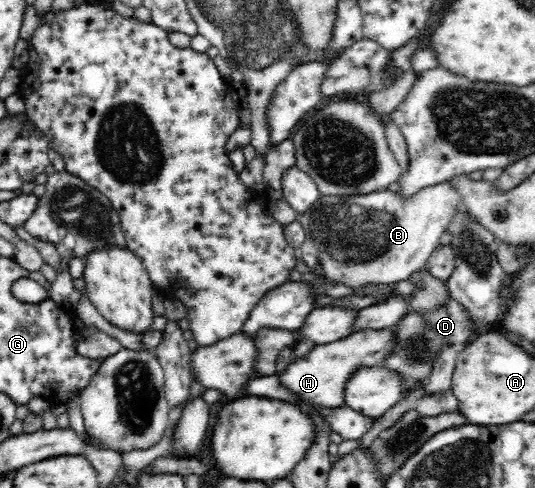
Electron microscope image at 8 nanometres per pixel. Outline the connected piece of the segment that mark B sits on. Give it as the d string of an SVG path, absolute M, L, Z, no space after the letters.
M446 182L422 188L410 196L388 190L349 197L321 195L310 210L297 216L297 221L306 230L298 256L310 268L309 275L320 276L331 284L344 286L351 294L362 296L368 288L410 280L412 275L422 272L432 252L440 246L440 236L446 231L458 204L464 205L464 202L458 191Z

